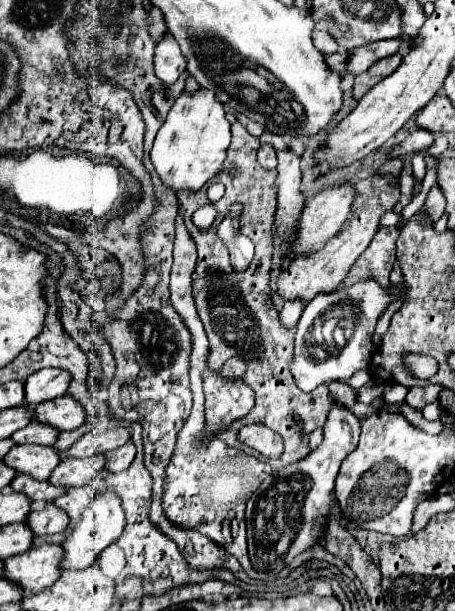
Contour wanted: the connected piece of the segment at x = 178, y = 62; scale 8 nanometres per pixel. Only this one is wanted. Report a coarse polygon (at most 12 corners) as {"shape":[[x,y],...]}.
{"shape":[[167,34],[155,46],[155,76],[167,86],[185,70],[179,44]]}

